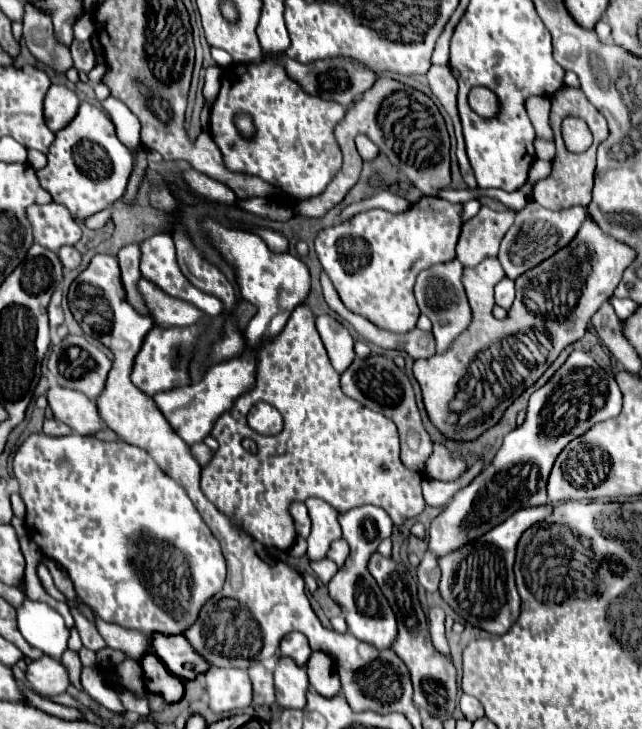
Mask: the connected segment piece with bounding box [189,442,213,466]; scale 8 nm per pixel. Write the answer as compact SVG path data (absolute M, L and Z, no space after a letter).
M203 442L189 446L189 450L191 450L191 454L197 458L197 462L199 462L201 466L205 466L205 464L211 460L211 456L213 456L213 452L211 452Z

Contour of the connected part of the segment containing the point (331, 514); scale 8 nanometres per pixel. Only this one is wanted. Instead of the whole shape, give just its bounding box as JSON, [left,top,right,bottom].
[305,498,341,561]

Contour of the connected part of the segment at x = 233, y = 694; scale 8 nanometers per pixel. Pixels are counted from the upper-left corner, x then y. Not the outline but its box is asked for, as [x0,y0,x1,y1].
[205,668,251,712]

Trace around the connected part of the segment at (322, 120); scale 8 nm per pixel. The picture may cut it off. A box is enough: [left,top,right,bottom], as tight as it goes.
[209,56,345,204]

